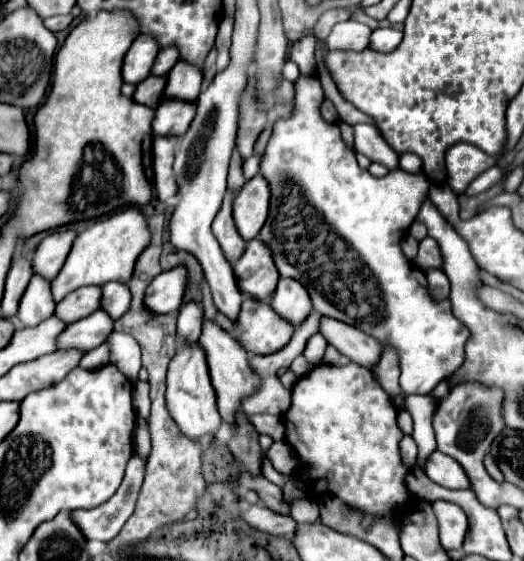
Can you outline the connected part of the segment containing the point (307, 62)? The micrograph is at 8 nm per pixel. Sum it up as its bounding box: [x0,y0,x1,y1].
[289,35,317,77]

